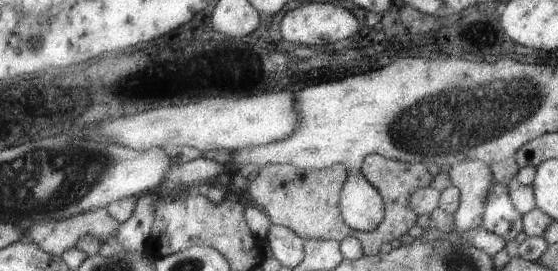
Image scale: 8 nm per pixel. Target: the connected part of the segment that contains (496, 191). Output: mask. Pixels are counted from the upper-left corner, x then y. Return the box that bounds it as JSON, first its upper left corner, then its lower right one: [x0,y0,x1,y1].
[481,181,524,242]

